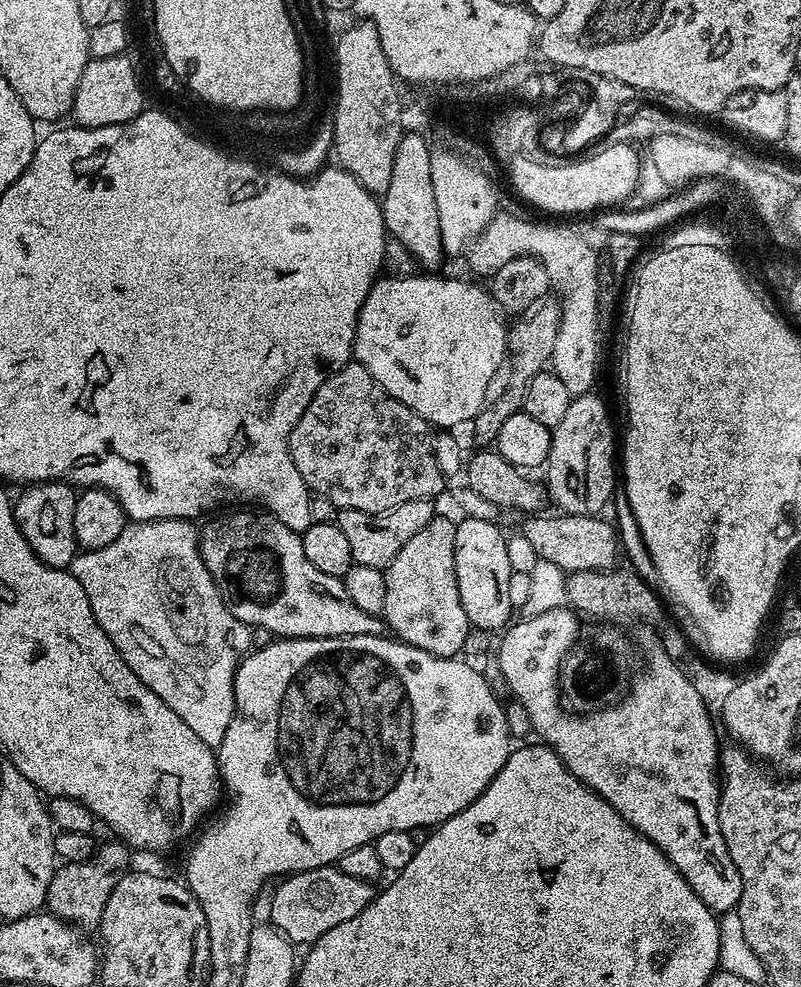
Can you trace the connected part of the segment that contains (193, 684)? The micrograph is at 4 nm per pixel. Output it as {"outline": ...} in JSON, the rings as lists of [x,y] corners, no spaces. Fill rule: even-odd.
{"outline":[[[146,520],[125,523],[122,534],[118,534],[118,538],[110,542],[110,546],[81,551],[73,558],[70,571],[74,578],[78,578],[78,582],[82,582],[82,590],[86,590],[86,598],[90,598],[90,610],[94,610],[98,626],[102,626],[110,642],[114,642],[114,646],[120,649],[120,657],[128,663],[130,670],[134,670],[134,674],[138,674],[144,685],[154,690],[154,694],[158,694],[158,698],[162,698],[162,702],[166,702],[166,706],[170,706],[174,714],[178,714],[178,718],[182,718],[182,722],[186,722],[186,726],[190,726],[190,730],[194,730],[194,734],[202,738],[202,742],[219,746],[222,738],[226,738],[226,730],[230,726],[232,715],[236,712],[234,678],[238,657],[243,658],[248,655],[254,632],[241,620],[234,618],[234,614],[230,614],[224,596],[220,593],[220,587],[214,582],[210,570],[204,568],[204,562],[200,557],[200,546],[197,543],[198,532],[195,527],[192,529],[192,526],[187,520]]]}

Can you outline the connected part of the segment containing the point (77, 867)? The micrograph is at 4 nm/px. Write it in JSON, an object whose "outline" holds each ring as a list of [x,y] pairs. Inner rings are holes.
{"outline":[[[123,842],[116,844],[101,843],[86,862],[77,864],[61,863],[52,873],[52,881],[48,887],[46,899],[47,911],[77,930],[84,928],[99,929],[102,910],[106,906],[106,898],[110,898],[110,890],[114,890],[119,877],[129,871],[128,855],[130,849]]]}

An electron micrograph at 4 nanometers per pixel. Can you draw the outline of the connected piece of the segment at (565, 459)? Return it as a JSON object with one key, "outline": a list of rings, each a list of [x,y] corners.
{"outline":[[[596,395],[575,397],[570,410],[566,410],[566,418],[552,429],[546,490],[550,500],[560,507],[557,509],[570,516],[603,513],[612,491],[618,488],[618,436],[612,433],[612,416],[603,398]]]}

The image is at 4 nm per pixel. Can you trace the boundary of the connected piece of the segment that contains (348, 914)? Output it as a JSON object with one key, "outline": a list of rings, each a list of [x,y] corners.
{"outline":[[[339,867],[315,868],[289,875],[281,879],[272,896],[272,919],[270,924],[296,946],[311,946],[334,926],[350,922],[362,914],[376,897],[377,889],[367,880],[351,877]]]}

